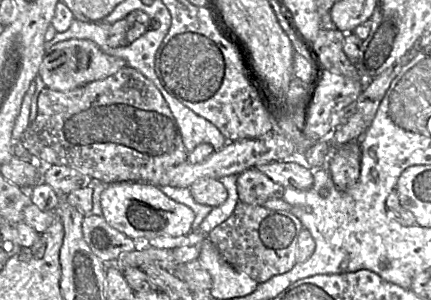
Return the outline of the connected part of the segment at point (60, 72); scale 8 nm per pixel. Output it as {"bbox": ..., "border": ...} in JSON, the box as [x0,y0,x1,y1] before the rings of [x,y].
{"bbox":[38,39,126,91],"border":[[[68,39],[56,43],[46,51],[38,76],[47,88],[68,91],[96,80],[105,79],[126,65],[124,59],[107,54],[90,40]]]}

